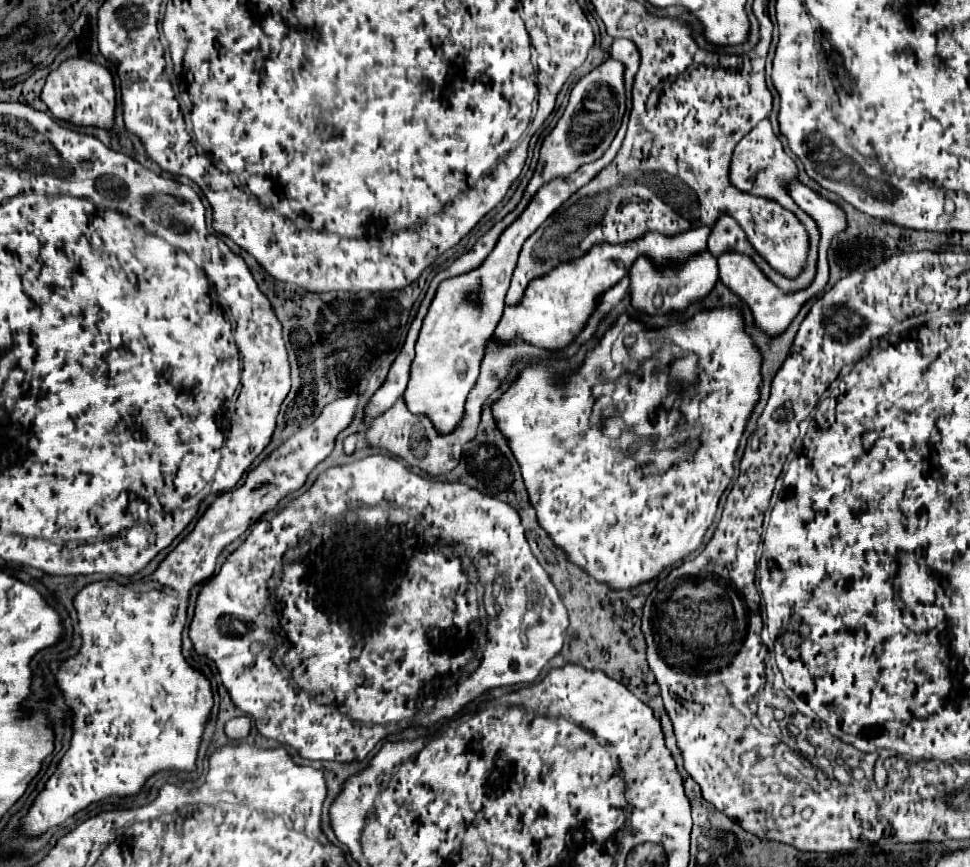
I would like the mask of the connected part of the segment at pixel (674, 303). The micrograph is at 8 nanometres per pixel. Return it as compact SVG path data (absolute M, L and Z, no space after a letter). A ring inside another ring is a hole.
M702 251L694 257L690 257L690 261L682 263L680 267L670 267L664 271L656 271L656 267L650 259L638 257L630 269L630 303L634 309L644 311L646 315L680 313L680 311L686 311L690 303L706 297L712 291L716 281L718 281L718 263L714 261L714 257L708 251ZM656 293L662 293L660 309L656 309L652 303Z

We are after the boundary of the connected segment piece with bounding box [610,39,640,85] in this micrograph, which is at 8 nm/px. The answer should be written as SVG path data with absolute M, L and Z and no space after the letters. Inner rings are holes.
M616 39L610 47L610 57L616 61L622 61L622 65L626 69L626 73L624 73L626 85L632 85L634 75L636 75L638 65L640 65L640 55L638 55L636 45L628 39Z

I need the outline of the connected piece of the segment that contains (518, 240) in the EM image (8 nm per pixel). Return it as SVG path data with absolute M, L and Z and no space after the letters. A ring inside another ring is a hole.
M610 145L610 149L594 163L584 165L570 177L554 179L546 183L536 197L528 203L524 213L500 235L494 251L486 257L486 261L458 277L444 279L432 299L432 305L424 317L418 341L416 341L416 357L410 365L410 381L404 391L404 401L410 413L424 415L436 425L440 433L452 433L462 421L466 395L476 385L482 353L486 351L486 341L494 335L494 329L504 311L504 297L510 287L510 277L516 267L516 259L522 243L580 187L584 187L592 177L598 175L618 153L620 145Z

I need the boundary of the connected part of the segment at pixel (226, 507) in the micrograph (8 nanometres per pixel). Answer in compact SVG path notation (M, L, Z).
M346 395L344 399L328 403L312 425L292 435L278 449L274 449L258 467L250 469L242 487L220 493L200 517L196 527L164 557L164 561L152 575L130 585L118 585L112 579L96 581L88 583L78 591L78 595L74 597L74 609L78 613L82 647L78 655L66 661L48 663L56 687L62 691L64 703L72 711L72 753L64 753L64 757L56 765L54 775L46 781L44 791L40 791L34 799L34 805L30 807L28 815L20 819L18 835L22 839L42 837L48 827L64 823L68 817L100 799L114 795L136 795L144 787L144 783L158 771L176 769L192 773L196 769L196 757L204 727L214 707L214 695L210 679L202 671L190 667L190 663L182 655L182 629L186 625L190 591L194 585L214 573L216 559L232 541L236 541L254 521L258 521L258 517L274 511L286 495L298 491L306 483L308 473L332 453L334 439L352 421L356 403L356 395Z

